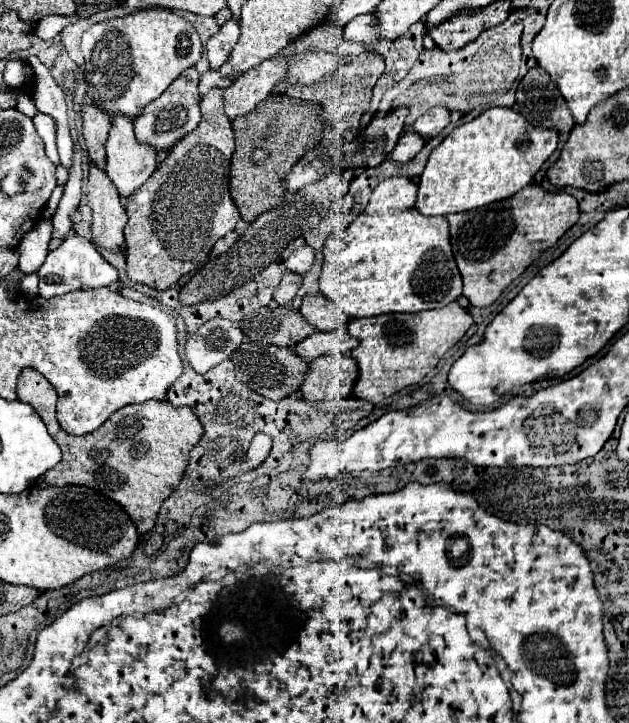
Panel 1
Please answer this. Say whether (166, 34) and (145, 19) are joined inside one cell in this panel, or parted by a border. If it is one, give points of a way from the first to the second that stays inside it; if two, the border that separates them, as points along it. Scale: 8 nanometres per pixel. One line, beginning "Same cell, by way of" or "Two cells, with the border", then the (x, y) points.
Same cell, by way of (156, 24)

